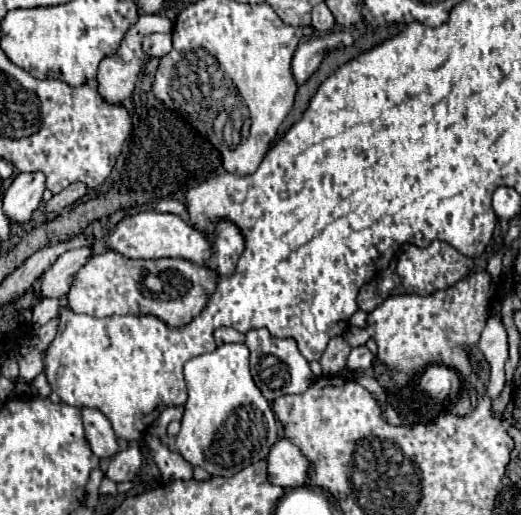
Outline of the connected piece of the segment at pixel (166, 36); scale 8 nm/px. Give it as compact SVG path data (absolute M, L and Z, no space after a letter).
M152 33L144 37L142 45L150 57L164 57L172 49L172 35L170 33Z

